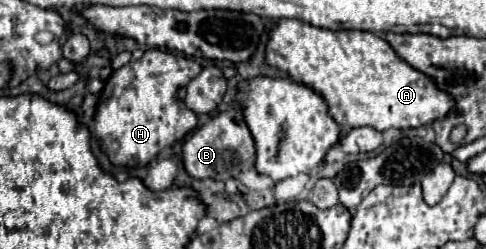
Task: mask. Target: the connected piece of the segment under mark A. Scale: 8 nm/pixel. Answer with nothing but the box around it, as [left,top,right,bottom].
[265,19,455,131]

